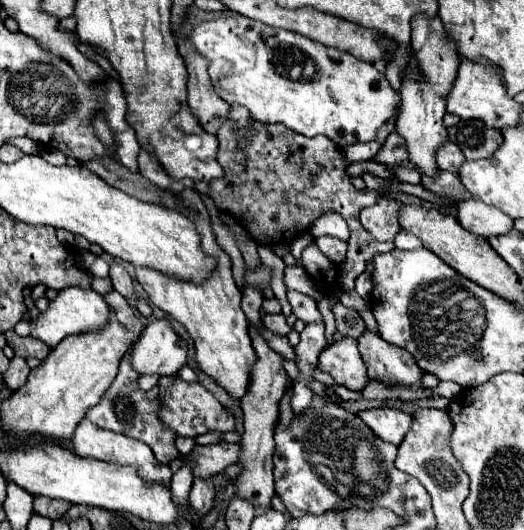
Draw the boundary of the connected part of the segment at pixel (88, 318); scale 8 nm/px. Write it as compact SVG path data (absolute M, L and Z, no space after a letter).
M67 287L61 289L55 301L49 303L49 309L39 315L39 319L31 321L31 337L41 339L51 349L57 347L65 337L69 335L81 335L87 331L99 331L107 325L111 315L109 303L93 289L81 289L81 287Z

